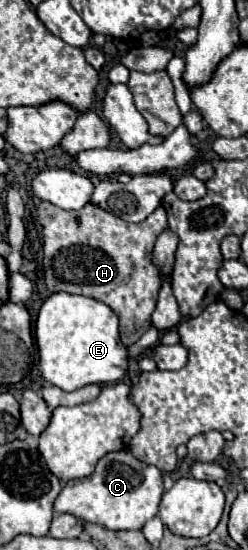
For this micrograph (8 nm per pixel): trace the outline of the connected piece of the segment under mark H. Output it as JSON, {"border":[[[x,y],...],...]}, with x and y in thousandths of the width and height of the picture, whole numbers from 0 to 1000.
{"border":[[[165,369],[149,380],[157,405],[173,413],[173,496],[181,518],[206,533],[294,533],[375,540],[440,555],[464,573],[480,576],[480,609],[504,631],[536,627],[601,595],[609,595],[609,569],[633,555],[633,536],[649,525],[641,489],[617,482],[617,445],[649,420],[673,416],[673,391],[665,380],[641,373],[625,387],[609,387],[569,405],[504,405],[480,395],[351,369],[319,384],[254,384],[206,369]]]}

